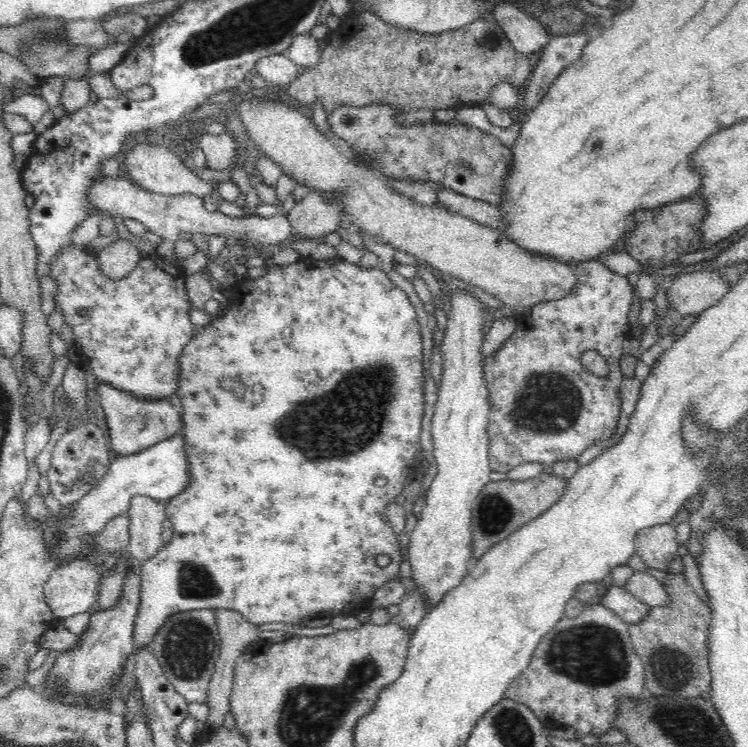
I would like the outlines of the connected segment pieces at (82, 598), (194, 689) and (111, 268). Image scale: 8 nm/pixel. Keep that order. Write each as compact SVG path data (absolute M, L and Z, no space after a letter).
M75 559L60 565L52 571L46 586L44 586L44 599L48 603L48 607L52 609L56 621L62 622L62 619L68 616L76 616L82 612L88 612L96 602L98 596L98 586L102 582L105 567L100 567L90 563L88 559Z
M214 609L175 612L166 619L158 632L155 632L150 645L176 692L179 692L189 705L206 703L210 680L216 670L216 660L220 656L220 633Z
M123 238L107 245L96 257L101 273L110 280L120 280L130 276L130 272L143 258L140 251L130 241Z

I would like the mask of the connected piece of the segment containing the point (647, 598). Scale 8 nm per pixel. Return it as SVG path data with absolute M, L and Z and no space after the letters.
M637 571L626 581L625 589L648 606L667 605L669 594L660 580L646 571Z

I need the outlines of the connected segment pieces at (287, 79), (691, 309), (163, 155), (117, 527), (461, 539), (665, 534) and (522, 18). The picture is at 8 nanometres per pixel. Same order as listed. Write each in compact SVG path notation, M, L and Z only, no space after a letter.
M276 53L258 60L254 69L255 74L264 78L266 82L282 88L296 80L299 70L286 53Z
M716 269L682 273L673 277L666 289L666 297L668 305L678 315L699 315L714 306L730 287Z
M134 144L128 150L124 150L121 160L133 182L142 189L162 194L164 196L182 196L184 194L196 195L200 199L208 196L214 188L211 183L205 182L194 174L188 166L184 165L182 158L171 152L166 147L156 144Z
M126 512L112 518L108 524L94 536L89 548L92 551L118 553L129 545L129 514Z
M456 290L449 296L450 309L448 310L446 328L443 330L442 377L437 390L434 417L432 418L432 439L434 439L434 457L438 463L438 474L426 493L425 506L417 524L411 532L408 546L408 560L411 565L411 576L414 583L420 587L426 612L436 606L445 594L456 588L468 574L473 563L472 531L470 528L473 500L480 494L490 481L489 466L489 435L487 432L491 405L488 396L490 391L486 387L482 360L482 342L486 333L482 331L487 321L486 306L474 294L466 290Z
M675 523L642 529L635 538L635 554L650 568L666 571L678 554Z
M500 2L492 13L498 26L521 54L529 55L542 50L552 37L540 21L514 4Z

